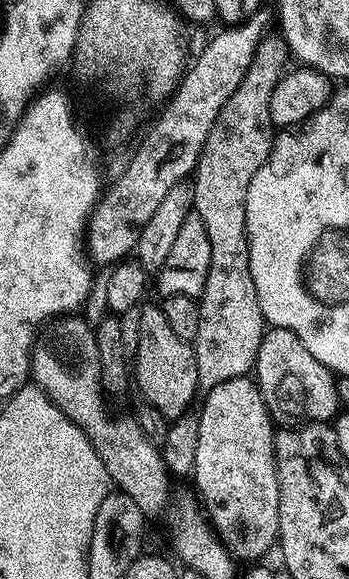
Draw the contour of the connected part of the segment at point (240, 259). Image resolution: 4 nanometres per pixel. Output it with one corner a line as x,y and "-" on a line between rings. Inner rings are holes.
282,36
271,37
264,37
259,42
253,64
249,64
241,84
237,84
237,92
233,92
233,96
225,100
205,140
205,148
201,148
199,153
199,159
193,171
195,182
190,183
193,213
201,220
201,224
205,224
205,232
209,236
209,272
205,276
205,288
199,293
197,299
201,324
197,328
197,336
193,343
199,388
203,392
217,388
217,384
225,384
225,380
246,378
254,371
257,348
261,348
265,329
265,319
261,312
257,288
253,284
253,272
249,268
245,200
249,192
249,184
253,184
253,176
257,176
257,168
261,168
261,164
269,160
271,149
275,146
277,128
269,116
269,100
273,100
273,88
277,88
280,78
289,66
287,41

